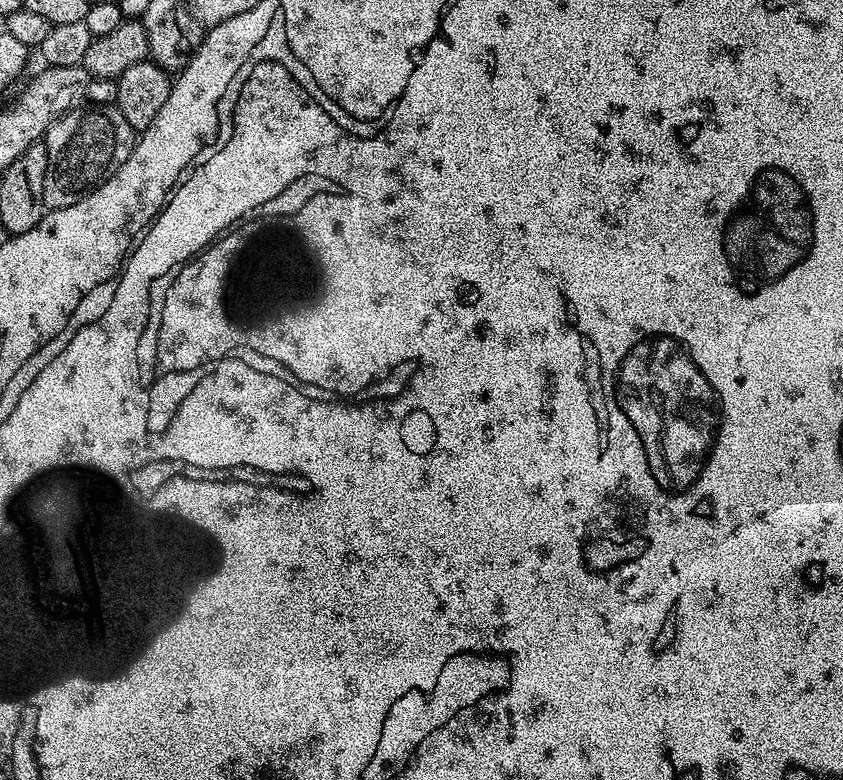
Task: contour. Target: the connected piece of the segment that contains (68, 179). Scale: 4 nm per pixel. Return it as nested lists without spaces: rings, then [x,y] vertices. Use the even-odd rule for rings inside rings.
[[[94,104],[91,106],[77,106],[64,116],[59,116],[45,132],[42,143],[48,151],[48,165],[46,166],[46,186],[42,186],[42,198],[45,209],[65,208],[74,206],[88,192],[92,192],[102,182],[106,182],[130,158],[132,148],[138,139],[133,132],[130,122],[122,118],[115,104]]]

